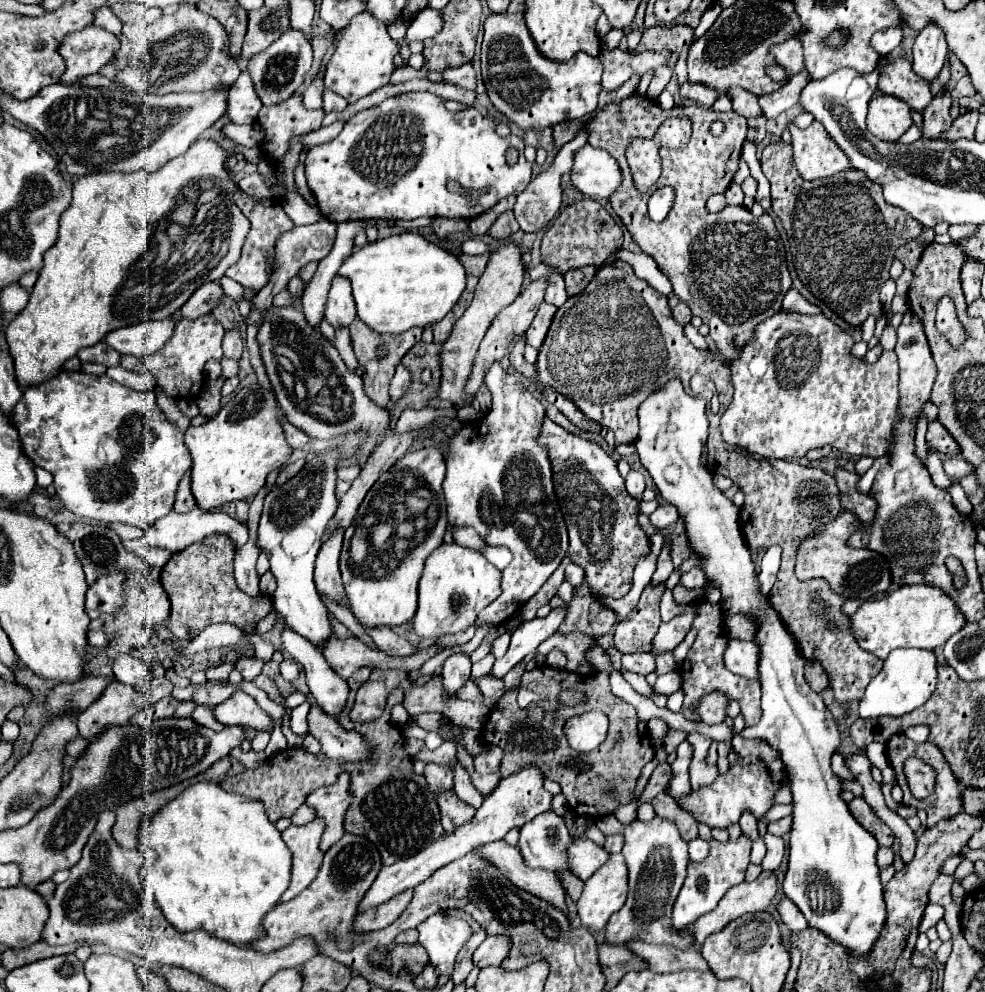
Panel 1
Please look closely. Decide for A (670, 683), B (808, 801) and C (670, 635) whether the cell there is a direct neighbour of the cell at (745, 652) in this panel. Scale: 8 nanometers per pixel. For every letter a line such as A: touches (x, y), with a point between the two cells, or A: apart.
A: apart
B: touches (756, 659)
C: apart

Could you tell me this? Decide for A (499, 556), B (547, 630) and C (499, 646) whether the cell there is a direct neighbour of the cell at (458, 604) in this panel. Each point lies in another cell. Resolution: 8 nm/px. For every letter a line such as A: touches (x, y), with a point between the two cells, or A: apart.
A: touches (490, 561)
B: apart
C: apart

